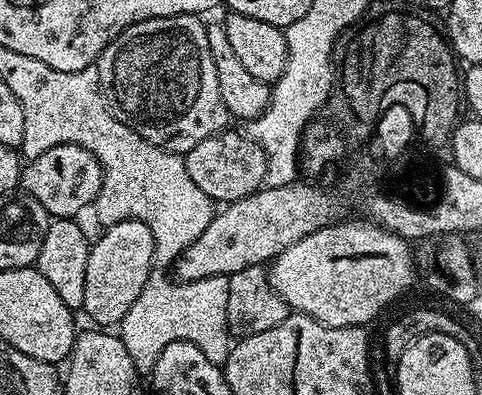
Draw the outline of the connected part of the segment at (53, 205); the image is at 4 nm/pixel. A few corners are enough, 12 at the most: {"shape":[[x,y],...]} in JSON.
{"shape":[[55,145],[21,168],[19,188],[49,218],[95,202],[103,178],[86,147]]}

